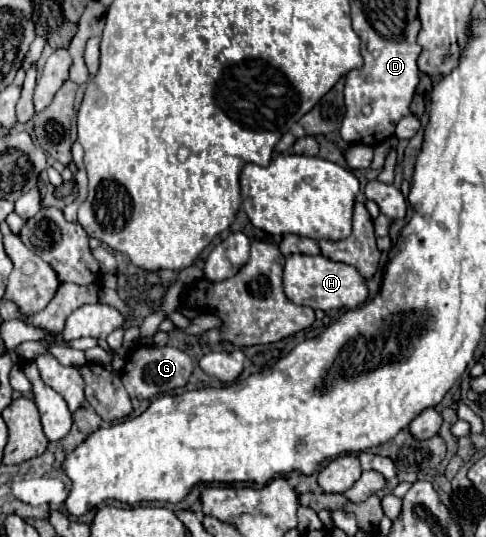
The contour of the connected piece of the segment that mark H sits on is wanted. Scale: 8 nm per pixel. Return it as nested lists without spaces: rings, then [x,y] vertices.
[[[291,255],[287,257],[283,269],[283,287],[285,295],[297,303],[307,305],[311,309],[341,309],[341,307],[357,307],[367,299],[367,285],[359,271],[347,263],[331,261],[323,255]]]

